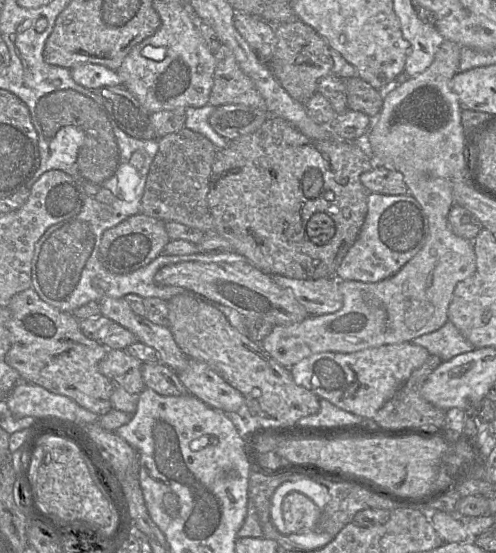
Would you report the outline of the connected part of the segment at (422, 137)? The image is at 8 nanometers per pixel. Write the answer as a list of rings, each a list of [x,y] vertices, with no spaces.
[[[445,40],[425,71],[406,82],[393,84],[385,92],[382,110],[364,138],[375,164],[401,172],[408,188],[407,194],[412,195],[421,205],[429,225],[425,245],[396,274],[387,279],[379,282],[338,280],[338,288],[343,297],[343,306],[339,311],[309,315],[302,322],[289,326],[274,326],[272,332],[262,341],[262,346],[284,367],[291,368],[302,359],[317,353],[354,353],[383,345],[411,342],[421,335],[434,332],[448,321],[448,309],[456,285],[475,273],[476,253],[473,241],[456,236],[448,223],[448,214],[454,205],[452,183],[455,179],[464,177],[465,130],[461,122],[463,109],[451,88],[451,80],[458,73],[461,50],[460,44]]]

